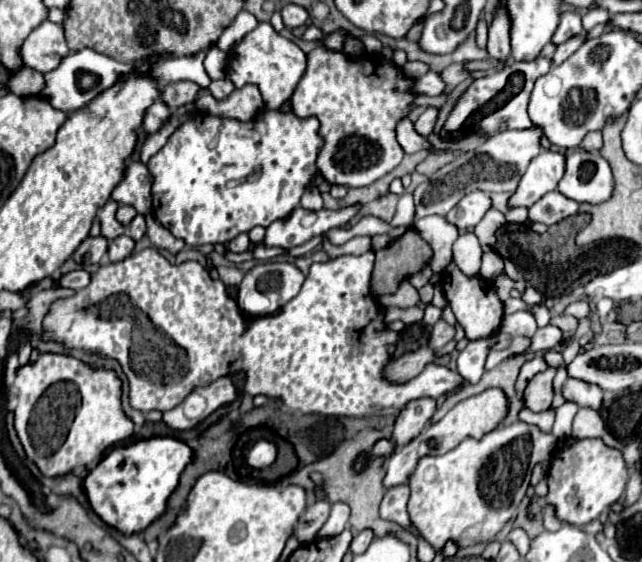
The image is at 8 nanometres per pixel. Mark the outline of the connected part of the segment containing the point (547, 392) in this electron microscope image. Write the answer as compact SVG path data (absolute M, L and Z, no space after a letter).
M547 367L543 373L537 373L529 381L529 385L527 385L525 393L523 393L523 401L525 401L527 409L531 409L531 411L545 411L545 409L551 407L555 373L557 373L555 367Z

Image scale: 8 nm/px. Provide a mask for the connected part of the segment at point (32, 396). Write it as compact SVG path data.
M41 353L35 363L15 369L13 387L17 389L15 407L15 431L27 457L47 477L69 473L73 467L91 467L99 463L107 447L125 441L133 435L133 421L121 409L121 379L113 369L91 367L89 363L65 353Z

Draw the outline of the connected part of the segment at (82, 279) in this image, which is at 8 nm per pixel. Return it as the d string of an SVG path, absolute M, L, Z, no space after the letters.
M75 269L75 271L69 271L69 273L63 273L59 277L59 281L53 281L51 287L57 289L57 287L67 287L67 289L83 289L85 285L89 285L91 281L91 273L85 271L85 269Z

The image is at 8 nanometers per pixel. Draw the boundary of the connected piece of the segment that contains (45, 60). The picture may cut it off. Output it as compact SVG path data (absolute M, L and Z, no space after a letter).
M43 21L25 41L21 43L19 57L25 67L35 71L51 71L59 65L61 57L69 53L69 47L63 37L63 27L51 21Z

